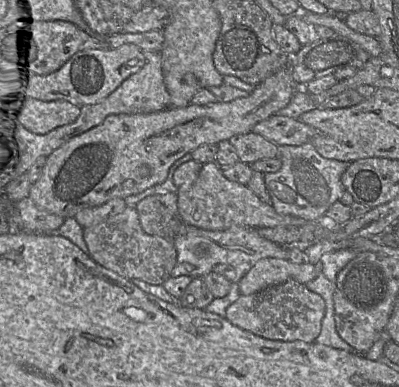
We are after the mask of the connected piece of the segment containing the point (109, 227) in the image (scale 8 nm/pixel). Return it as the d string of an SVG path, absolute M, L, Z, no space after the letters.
M132 207L84 228L83 238L88 255L94 262L127 279L136 278L152 285L162 285L176 264L174 241L147 234L141 227L136 209Z

